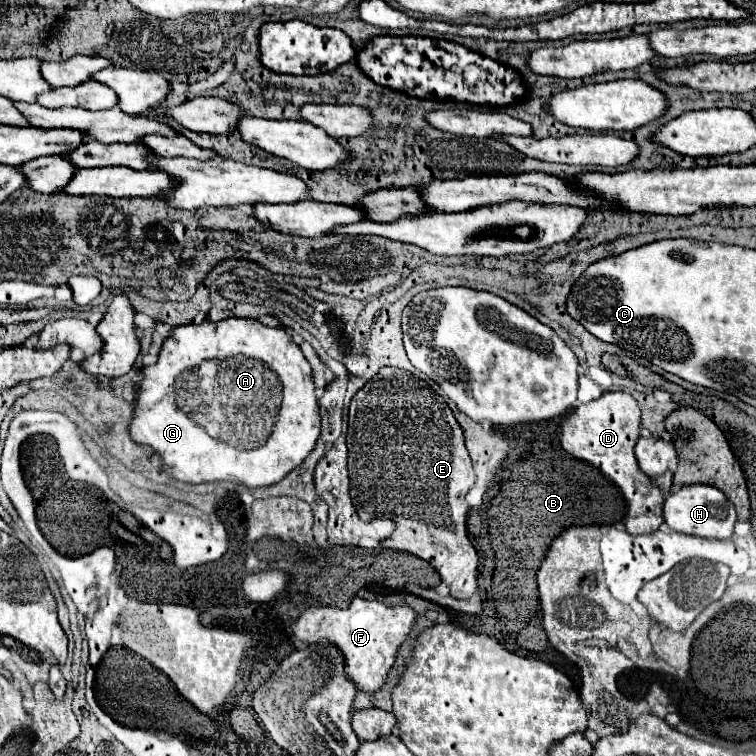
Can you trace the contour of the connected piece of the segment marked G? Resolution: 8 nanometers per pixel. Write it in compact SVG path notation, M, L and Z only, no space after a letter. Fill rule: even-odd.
M230 317L218 323L202 321L200 325L190 323L174 327L168 339L164 339L158 361L154 365L142 367L142 381L138 383L138 397L128 433L134 443L152 447L154 453L162 459L164 471L178 481L192 485L208 481L232 481L250 489L274 485L310 455L320 435L320 411L312 383L312 369L300 347L282 327L266 327L256 319ZM236 355L244 355L244 359L260 359L260 363L264 363L264 367L272 367L272 375L280 379L280 419L276 419L276 427L272 427L272 435L268 435L264 447L232 447L232 443L224 443L224 439L216 439L216 435L208 435L204 427L196 427L196 423L192 423L192 419L180 411L180 407L184 407L184 399L188 399L188 391L192 391L192 387L184 387L184 371L192 371L192 367L196 367L196 363L204 363L204 359L236 359Z

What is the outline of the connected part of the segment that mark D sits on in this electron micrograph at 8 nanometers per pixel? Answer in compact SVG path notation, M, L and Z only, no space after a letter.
M602 393L598 399L576 407L562 423L560 443L566 453L576 459L582 459L596 469L600 469L624 495L628 503L626 513L626 531L630 535L652 533L660 527L664 493L652 483L652 479L640 471L634 445L640 437L640 409L636 399L630 393Z

